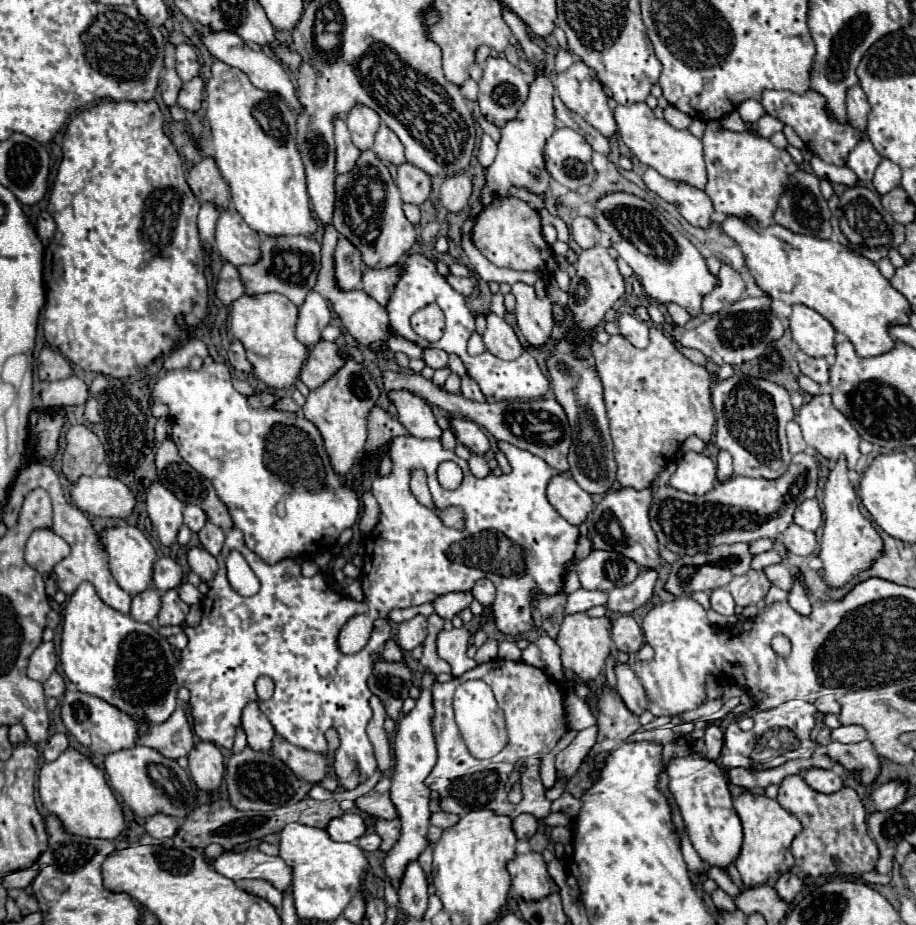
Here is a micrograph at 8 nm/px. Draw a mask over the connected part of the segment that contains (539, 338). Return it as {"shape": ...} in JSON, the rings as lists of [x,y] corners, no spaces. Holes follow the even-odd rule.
{"shape":[[[553,277],[546,278],[548,282],[547,294],[543,299],[538,299],[534,293],[534,287],[516,283],[511,286],[511,292],[516,297],[516,319],[522,335],[526,341],[534,347],[540,347],[548,341],[550,331],[553,328],[552,306],[554,303],[568,307],[568,294],[562,291]],[[524,289],[524,291],[520,291]],[[520,293],[526,293],[526,299],[520,297]],[[532,295],[532,299],[528,297]]]}

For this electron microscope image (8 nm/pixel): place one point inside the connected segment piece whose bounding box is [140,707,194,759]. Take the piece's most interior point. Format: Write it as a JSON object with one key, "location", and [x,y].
{"location":[173,738]}

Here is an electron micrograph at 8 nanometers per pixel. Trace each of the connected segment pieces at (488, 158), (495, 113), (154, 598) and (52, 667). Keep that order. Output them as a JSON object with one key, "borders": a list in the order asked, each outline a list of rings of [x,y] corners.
{"borders":[[[[482,135],[482,143],[480,143],[480,151],[478,151],[478,161],[484,167],[484,171],[492,163],[494,155],[496,155],[496,143],[492,139],[488,139],[486,135]]],[[[488,57],[482,79],[478,81],[478,105],[482,115],[502,127],[508,119],[514,119],[520,103],[528,95],[528,81],[524,73],[508,63],[506,57]]],[[[148,587],[146,591],[138,593],[134,599],[132,599],[132,611],[130,615],[136,619],[136,621],[144,621],[144,623],[150,623],[156,619],[156,615],[160,613],[160,593],[154,589],[154,587]]],[[[52,641],[50,643],[42,643],[30,657],[28,677],[34,679],[34,681],[44,683],[56,671],[56,665],[58,665],[58,655],[56,655],[54,643]]]]}

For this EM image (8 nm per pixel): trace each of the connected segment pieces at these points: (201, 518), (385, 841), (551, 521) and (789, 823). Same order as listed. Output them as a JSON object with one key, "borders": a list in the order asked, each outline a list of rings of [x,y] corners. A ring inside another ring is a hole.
{"borders":[[[[186,505],[186,507],[184,507],[184,523],[186,523],[194,533],[198,533],[198,531],[204,527],[206,521],[208,521],[208,519],[206,519],[206,513],[204,513],[198,505]]],[[[378,819],[376,821],[376,833],[382,837],[382,851],[388,851],[400,837],[400,819]]],[[[394,437],[392,447],[390,447],[390,457],[392,457],[392,473],[388,477],[376,477],[372,487],[374,487],[374,497],[380,505],[380,521],[378,525],[370,531],[370,535],[364,539],[366,553],[364,553],[364,567],[362,567],[362,589],[366,603],[370,607],[370,617],[388,617],[390,611],[394,609],[404,609],[412,605],[422,605],[428,601],[434,601],[440,595],[446,595],[450,591],[470,591],[472,585],[486,577],[490,579],[496,589],[496,625],[504,635],[518,635],[534,629],[534,619],[532,619],[532,597],[534,593],[542,593],[546,597],[556,595],[564,587],[564,573],[568,571],[568,563],[574,559],[576,551],[576,541],[578,541],[578,527],[570,525],[562,515],[554,511],[552,505],[546,501],[546,483],[548,479],[556,473],[548,463],[544,463],[540,457],[532,455],[530,451],[518,449],[510,443],[498,441],[500,451],[508,457],[508,463],[512,467],[510,473],[504,473],[496,477],[490,473],[484,479],[478,479],[472,475],[468,461],[460,459],[454,451],[448,451],[440,445],[438,439],[416,439],[416,437]],[[452,459],[456,461],[462,471],[464,471],[464,483],[456,491],[446,491],[440,487],[436,479],[436,467]],[[414,467],[424,467],[428,475],[428,487],[432,493],[432,501],[436,507],[462,507],[468,519],[468,527],[464,531],[454,531],[446,529],[442,521],[436,517],[432,509],[426,509],[420,505],[414,495],[410,493],[408,481],[410,481],[410,471]]],[[[742,791],[734,799],[734,809],[740,815],[742,827],[744,827],[744,843],[740,849],[740,855],[736,857],[736,867],[742,875],[742,881],[746,887],[756,887],[768,883],[772,873],[776,875],[784,865],[784,853],[790,847],[792,839],[800,833],[802,825],[798,817],[790,811],[786,811],[776,799],[768,799],[762,793]]]]}

